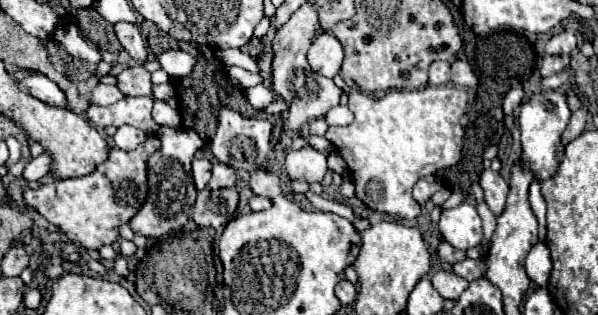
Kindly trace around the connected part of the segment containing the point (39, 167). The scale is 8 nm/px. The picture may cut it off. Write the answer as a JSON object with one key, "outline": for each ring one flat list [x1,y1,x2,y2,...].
{"outline":[[45,153,45,155,39,155,37,159,33,159,27,167,25,167,25,171,23,171,23,179,27,181,39,181,39,179,43,179,43,177,47,177,49,173,51,173,51,157]]}

